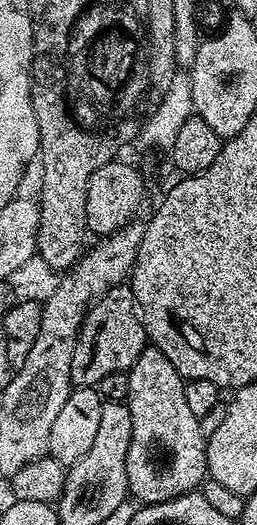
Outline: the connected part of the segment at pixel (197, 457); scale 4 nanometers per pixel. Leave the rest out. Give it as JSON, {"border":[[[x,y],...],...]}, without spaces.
{"border":[[[154,346],[143,349],[137,362],[133,362],[133,366],[127,372],[127,377],[129,394],[125,403],[133,418],[129,458],[125,458],[128,493],[143,506],[169,502],[178,496],[194,493],[207,476],[207,442],[201,434],[199,417],[189,411],[189,406],[185,403],[183,377],[177,374],[173,362],[169,362],[169,358],[165,358],[165,354],[161,354],[161,350]]]}

